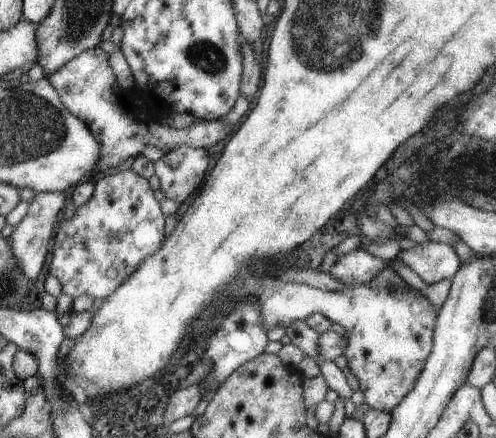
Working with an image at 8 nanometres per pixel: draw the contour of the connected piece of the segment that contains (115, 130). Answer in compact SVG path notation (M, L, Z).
M101 46L86 50L85 53L70 60L63 69L47 78L58 90L65 106L92 130L102 144L102 155L93 172L95 179L105 170L117 168L127 158L141 154L145 146L163 150L164 154L183 145L205 149L229 132L229 127L218 120L196 120L194 124L175 129L158 123L158 117L150 113L142 116L138 106L130 102L131 94L119 84L110 63L110 53Z

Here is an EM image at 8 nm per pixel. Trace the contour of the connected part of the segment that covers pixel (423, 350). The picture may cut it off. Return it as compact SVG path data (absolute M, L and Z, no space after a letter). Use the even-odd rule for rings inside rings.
M282 282L281 288L277 291L273 291L272 296L264 302L260 308L260 317L262 318L262 327L264 329L271 329L272 327L279 325L284 329L286 326L295 319L305 320L310 314L319 313L325 318L328 318L332 323L339 324L344 329L346 336L348 337L348 343L344 346L342 355L345 356L347 361L347 367L354 374L357 379L359 388L358 390L363 393L365 397L364 408L377 409L378 411L387 411L391 412L393 409L402 402L402 398L406 396L407 393L413 389L414 382L421 374L423 368L425 368L426 358L430 354L430 350L433 348L433 334L434 334L434 322L438 316L438 312L433 308L431 303L427 301L427 298L424 295L411 287L372 287L368 283L363 283L354 287L349 287L348 289L343 289L340 291L326 291L323 289L318 289L315 287L310 287L307 285L300 285L297 283Z

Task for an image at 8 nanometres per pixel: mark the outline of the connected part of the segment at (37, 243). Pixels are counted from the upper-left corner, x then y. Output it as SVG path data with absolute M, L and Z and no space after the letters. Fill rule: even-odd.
M55 191L54 193L36 193L29 210L23 220L14 227L9 240L12 244L14 255L24 270L23 279L35 281L35 278L41 274L45 258L49 254L49 242L55 234L55 224L59 220L59 212L63 211L65 204L69 202L64 191Z

